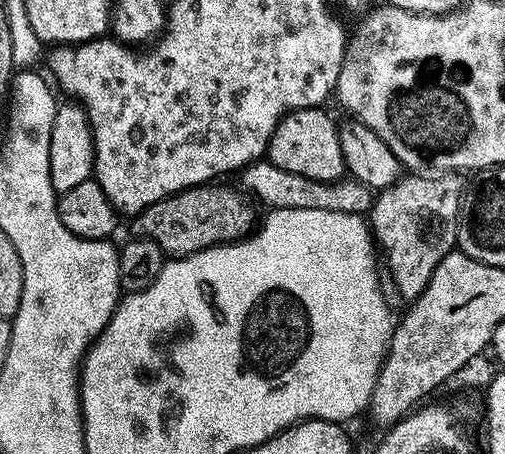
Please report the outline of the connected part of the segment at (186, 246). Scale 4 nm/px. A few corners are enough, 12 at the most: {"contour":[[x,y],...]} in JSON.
{"contour":[[211,181],[145,207],[133,234],[170,257],[247,238],[255,204]]}

